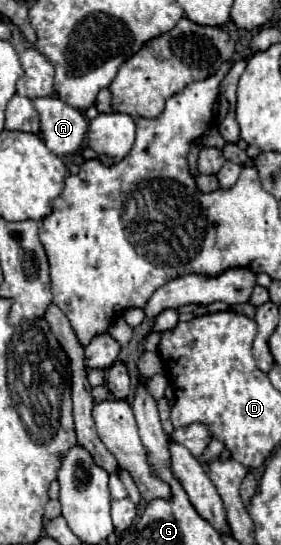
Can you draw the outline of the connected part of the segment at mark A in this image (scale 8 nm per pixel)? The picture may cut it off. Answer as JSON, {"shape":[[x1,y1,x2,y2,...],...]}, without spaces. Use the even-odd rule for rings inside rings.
{"shape":[[57,96,35,98,35,110,41,118,41,136,55,156,71,156,79,150,87,134,87,118]]}

